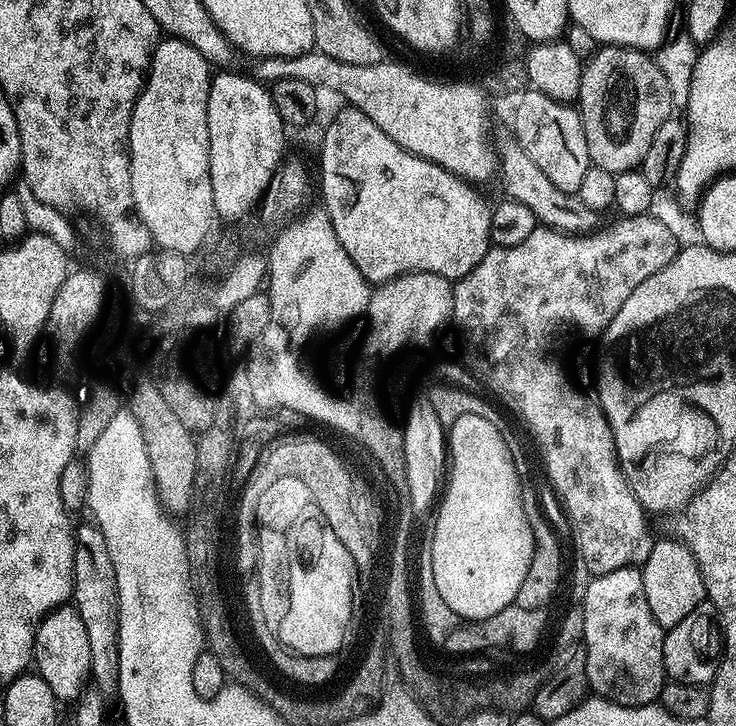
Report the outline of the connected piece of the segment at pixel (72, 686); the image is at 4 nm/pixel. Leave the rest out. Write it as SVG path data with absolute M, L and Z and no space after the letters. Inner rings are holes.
M74 606L53 608L43 616L36 628L32 658L35 671L46 682L46 686L54 690L57 701L75 701L84 691L93 675L90 666L90 641L86 635L86 625L82 623L82 614L78 614Z

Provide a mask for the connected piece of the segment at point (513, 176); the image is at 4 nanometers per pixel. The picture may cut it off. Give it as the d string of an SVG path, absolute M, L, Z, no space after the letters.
M511 146L505 152L502 152L506 156L506 168L502 170L502 176L504 172L505 186L508 190L507 195L511 199L522 202L522 206L527 206L529 210L534 214L534 218L545 228L553 228L555 232L566 232L569 234L592 234L597 231L598 225L596 223L602 220L601 213L590 210L590 206L580 201L576 195L566 190L558 190L558 186L554 186L554 182L550 182L550 178L546 178L546 174L542 174L542 170L538 170L538 166L530 159L530 154L526 154L526 150L522 150L518 146Z

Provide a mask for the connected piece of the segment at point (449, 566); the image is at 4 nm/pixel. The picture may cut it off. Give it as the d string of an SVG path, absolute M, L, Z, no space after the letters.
M466 414L447 429L446 443L450 453L450 475L442 492L444 501L440 504L436 529L432 532L430 543L435 584L438 585L438 594L442 594L442 602L446 602L454 614L462 614L462 618L467 620L486 621L498 614L498 610L506 610L515 605L518 589L526 578L536 543L530 522L526 522L519 476L504 441L504 433L484 418Z

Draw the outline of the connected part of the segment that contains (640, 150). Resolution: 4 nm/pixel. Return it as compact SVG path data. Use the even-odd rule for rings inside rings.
M606 44L597 47L591 56L583 61L580 69L580 94L578 111L582 130L586 134L586 150L592 159L591 167L625 172L631 168L639 168L646 158L646 150L650 150L650 142L662 122L673 115L670 86L666 86L666 78L662 70L658 70L655 59L647 51L638 48L623 48L620 44Z

